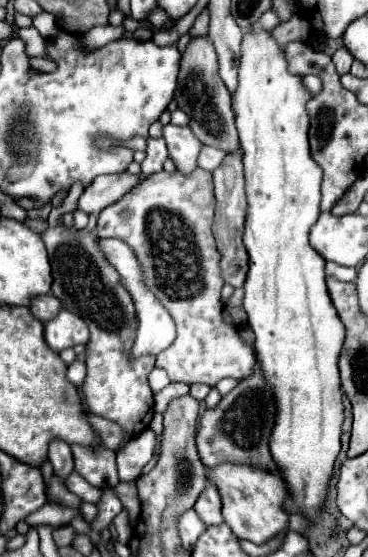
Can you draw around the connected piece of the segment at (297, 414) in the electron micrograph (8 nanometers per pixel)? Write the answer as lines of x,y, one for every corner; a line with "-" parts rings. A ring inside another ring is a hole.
249,29
243,37
241,43
241,57
239,57
239,83
237,89
233,93
233,109
235,109
235,127
239,131
239,139
241,139
241,149
243,149
243,167
245,167
245,189
247,189
247,221
245,221
245,247
249,253
249,273
247,273
247,281
245,281
245,299
243,299
243,309
249,315
249,325
255,331
255,349
257,349
257,357
261,361
261,369
263,375
269,383
269,387
273,389
275,395
275,403
277,403
277,421
273,427
273,435
271,435
271,455
275,459
275,463
283,469
283,479
289,485
291,497
285,503
285,509
289,513
297,513
301,511
303,515
307,515
307,519
313,519
319,509
321,503
325,501
327,495
327,483
333,475
333,465
337,459
337,453
341,449
341,423
343,423
343,393
341,393
341,381
339,381
339,369
337,369
337,359
339,359
339,351
343,347
343,339
345,339
345,329
343,323
339,321
335,307
331,305
327,287
325,287
325,261
319,257
319,253
315,253
315,249
309,243
309,229
315,225
317,217
319,217
319,187
321,187
321,177
323,171
319,169
319,165
313,161
311,151
309,151
309,115
307,115
307,101
313,97
313,93
307,91
307,87
301,81
301,75
293,75
287,69
287,59
285,59
285,51
279,49
279,45
275,45
275,39
271,37
271,31
253,31

